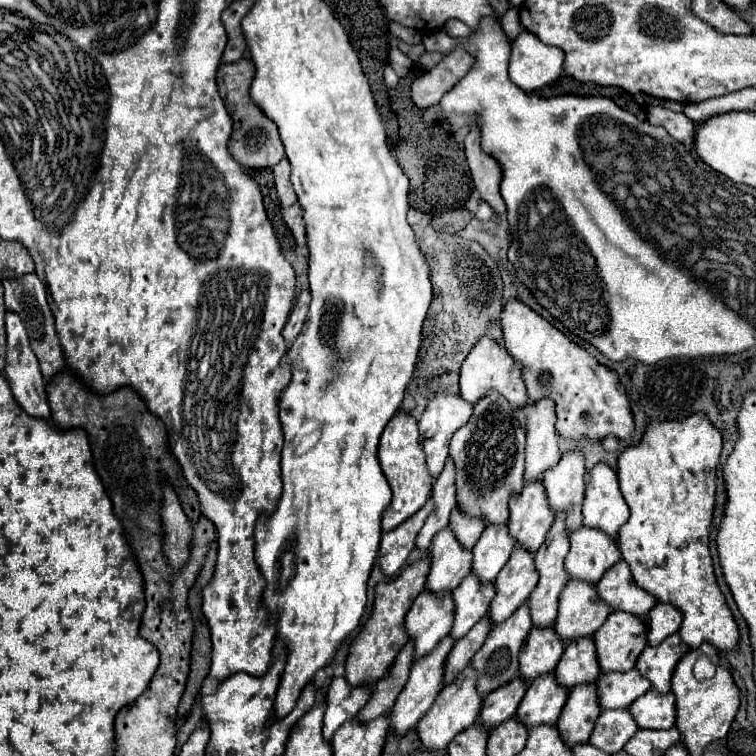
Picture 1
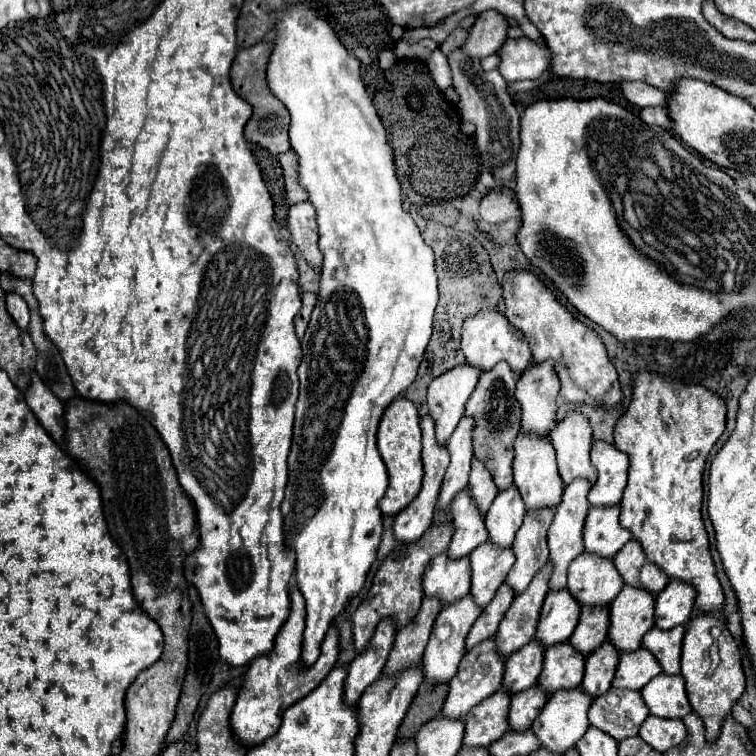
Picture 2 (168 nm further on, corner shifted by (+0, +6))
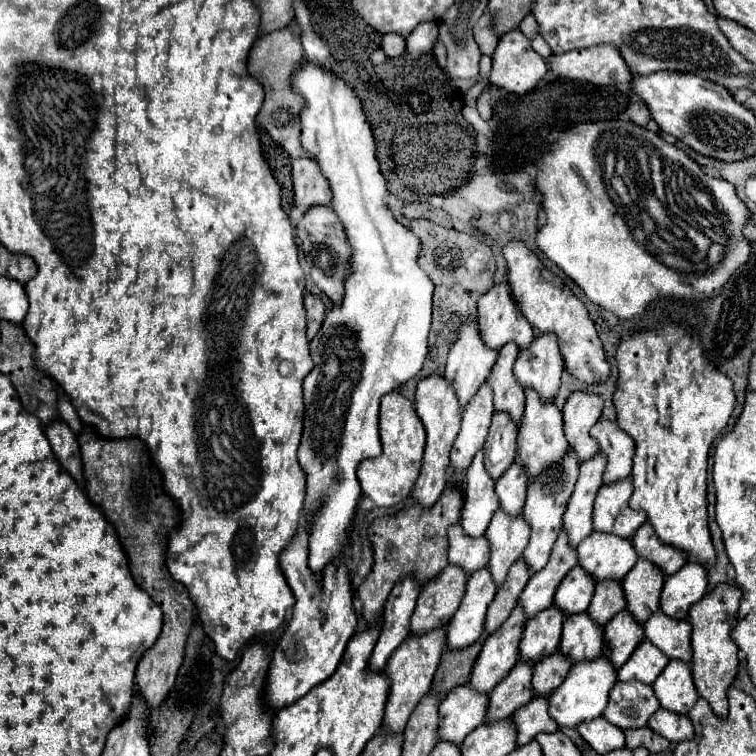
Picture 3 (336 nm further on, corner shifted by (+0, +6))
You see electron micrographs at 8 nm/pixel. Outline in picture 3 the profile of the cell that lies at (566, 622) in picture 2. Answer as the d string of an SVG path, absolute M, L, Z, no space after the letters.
M575 566L561 580L561 584L555 592L555 598L553 598L553 606L559 608L565 616L581 614L587 610L593 590L595 590L593 578L589 578L589 574L585 574L585 570L581 570L581 566Z

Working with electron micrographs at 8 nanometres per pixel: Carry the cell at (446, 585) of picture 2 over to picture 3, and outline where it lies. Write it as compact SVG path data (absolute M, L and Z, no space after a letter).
M459 524L447 532L447 562L465 570L467 576L481 570L489 562L489 544L483 538L467 538Z

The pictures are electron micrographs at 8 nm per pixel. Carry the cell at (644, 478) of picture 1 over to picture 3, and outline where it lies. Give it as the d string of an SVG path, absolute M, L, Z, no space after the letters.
M663 324L653 332L623 336L617 348L617 364L619 388L613 396L617 426L635 440L633 494L629 506L647 514L647 522L663 544L681 550L687 562L709 568L715 562L715 548L707 528L707 456L713 440L721 434L735 408L733 382L707 362L693 334L671 324Z

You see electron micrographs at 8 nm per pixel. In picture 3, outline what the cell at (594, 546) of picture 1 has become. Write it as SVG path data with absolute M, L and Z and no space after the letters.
M625 478L613 486L601 486L595 498L593 530L615 534L619 538L631 538L635 530L645 522L643 512L629 510L627 502L631 492L631 478Z

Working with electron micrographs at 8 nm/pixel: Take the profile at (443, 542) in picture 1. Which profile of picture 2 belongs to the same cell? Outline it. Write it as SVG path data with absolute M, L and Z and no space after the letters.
M465 486L451 504L451 520L455 522L455 534L449 544L449 558L469 556L481 542L489 538L485 528L485 516L479 512L469 486Z

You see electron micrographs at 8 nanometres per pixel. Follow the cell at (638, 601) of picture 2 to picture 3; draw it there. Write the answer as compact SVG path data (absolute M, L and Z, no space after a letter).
M637 560L633 570L623 578L623 594L627 600L625 610L643 624L651 614L659 610L659 594L663 588L665 578L661 576L661 570L653 566L647 560Z

